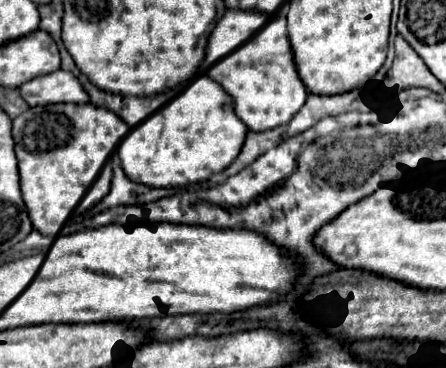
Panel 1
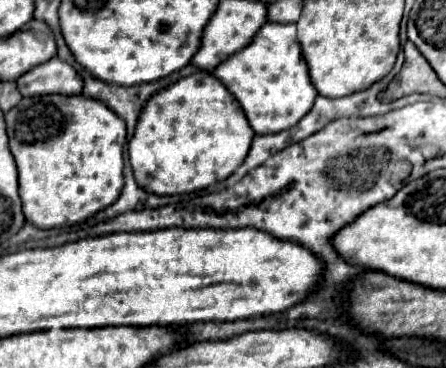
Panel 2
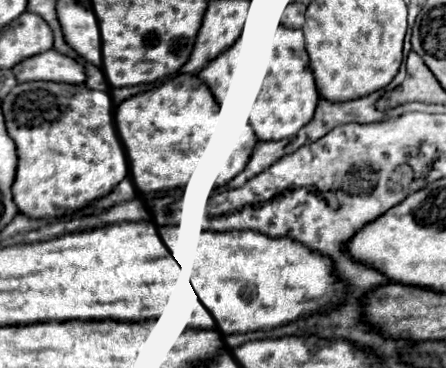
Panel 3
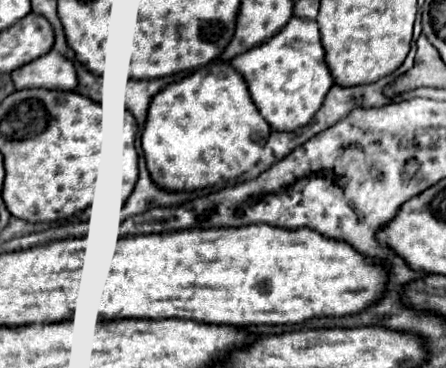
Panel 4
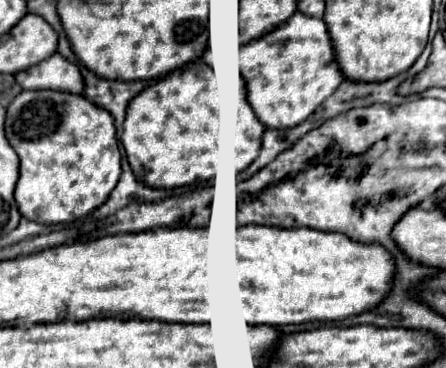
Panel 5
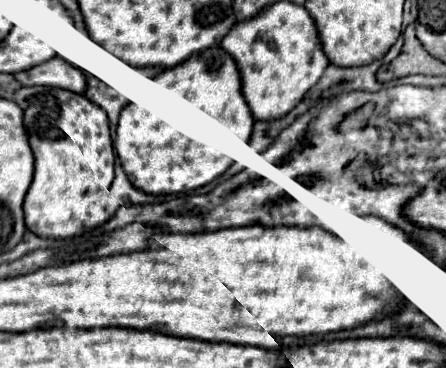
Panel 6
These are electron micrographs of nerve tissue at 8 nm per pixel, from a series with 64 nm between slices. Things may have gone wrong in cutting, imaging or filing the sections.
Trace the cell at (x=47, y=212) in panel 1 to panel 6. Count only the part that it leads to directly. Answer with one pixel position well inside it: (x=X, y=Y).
(x=80, y=169)

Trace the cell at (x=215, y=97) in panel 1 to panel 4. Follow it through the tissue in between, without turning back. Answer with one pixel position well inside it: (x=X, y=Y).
(x=202, y=130)

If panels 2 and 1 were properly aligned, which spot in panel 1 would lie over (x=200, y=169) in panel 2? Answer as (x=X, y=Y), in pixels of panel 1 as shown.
(x=193, y=162)

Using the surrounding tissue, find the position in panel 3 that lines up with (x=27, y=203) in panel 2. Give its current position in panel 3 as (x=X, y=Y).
(x=18, y=192)

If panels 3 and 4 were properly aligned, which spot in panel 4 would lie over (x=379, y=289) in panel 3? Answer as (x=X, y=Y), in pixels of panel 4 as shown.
(x=397, y=282)

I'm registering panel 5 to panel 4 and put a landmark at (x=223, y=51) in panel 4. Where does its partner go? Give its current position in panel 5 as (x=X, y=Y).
(x=196, y=52)

